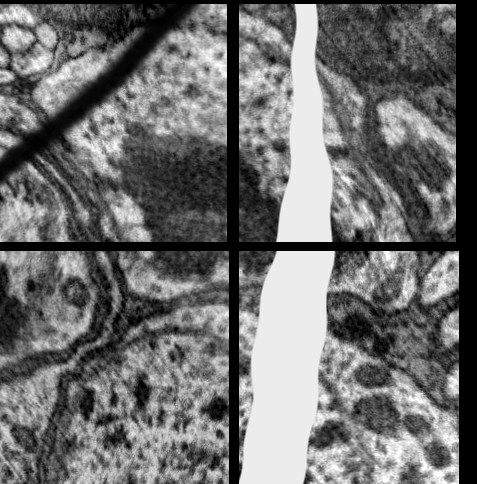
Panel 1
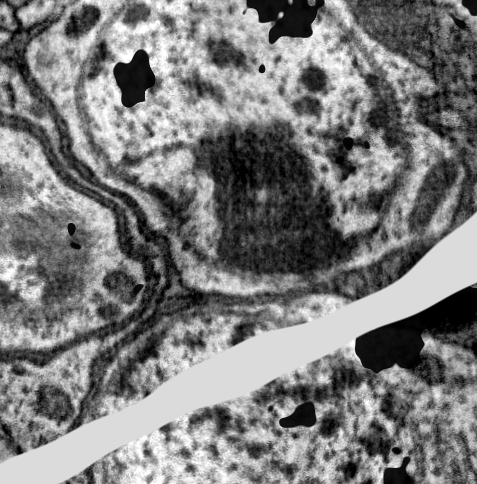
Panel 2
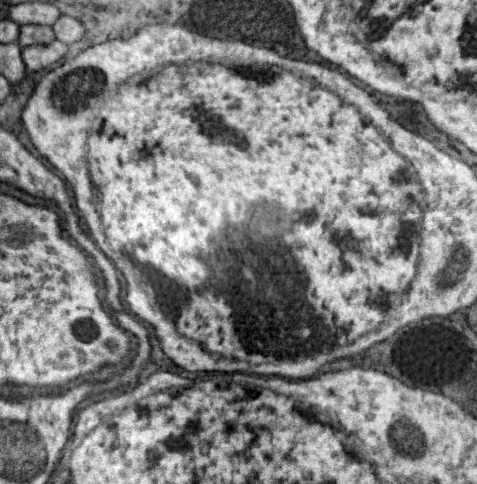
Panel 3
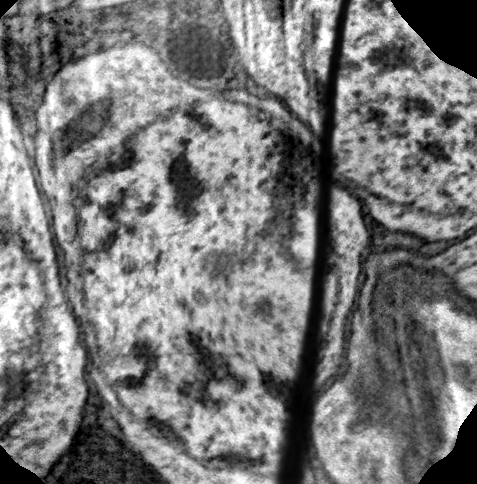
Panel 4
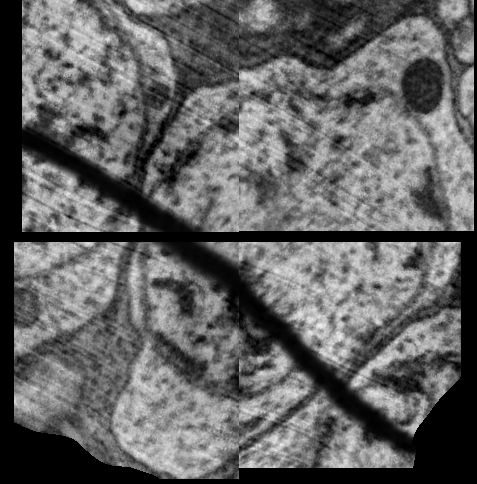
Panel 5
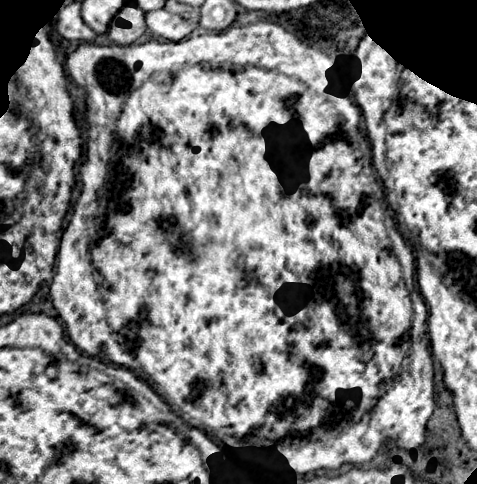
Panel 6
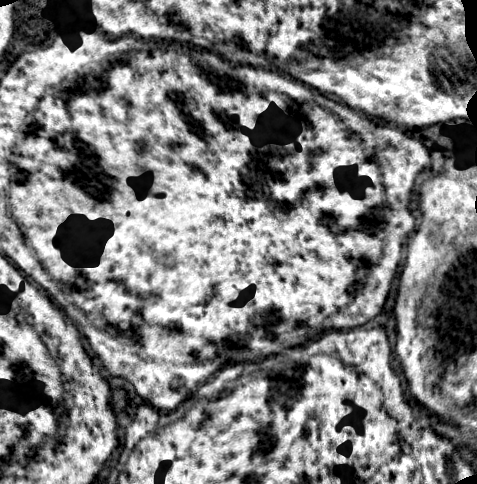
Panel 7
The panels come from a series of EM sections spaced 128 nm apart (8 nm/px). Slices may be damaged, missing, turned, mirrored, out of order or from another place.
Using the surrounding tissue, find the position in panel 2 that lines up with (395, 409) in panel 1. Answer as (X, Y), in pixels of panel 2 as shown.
(429, 394)

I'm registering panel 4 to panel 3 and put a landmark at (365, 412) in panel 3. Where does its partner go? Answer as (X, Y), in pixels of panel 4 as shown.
(282, 56)

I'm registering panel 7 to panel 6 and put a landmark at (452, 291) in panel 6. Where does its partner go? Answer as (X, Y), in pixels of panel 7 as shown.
(336, 63)

